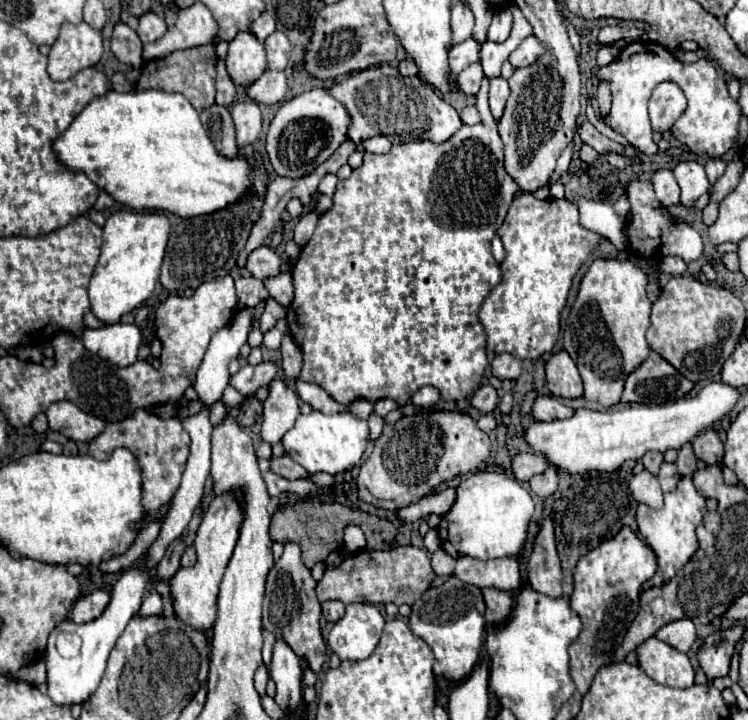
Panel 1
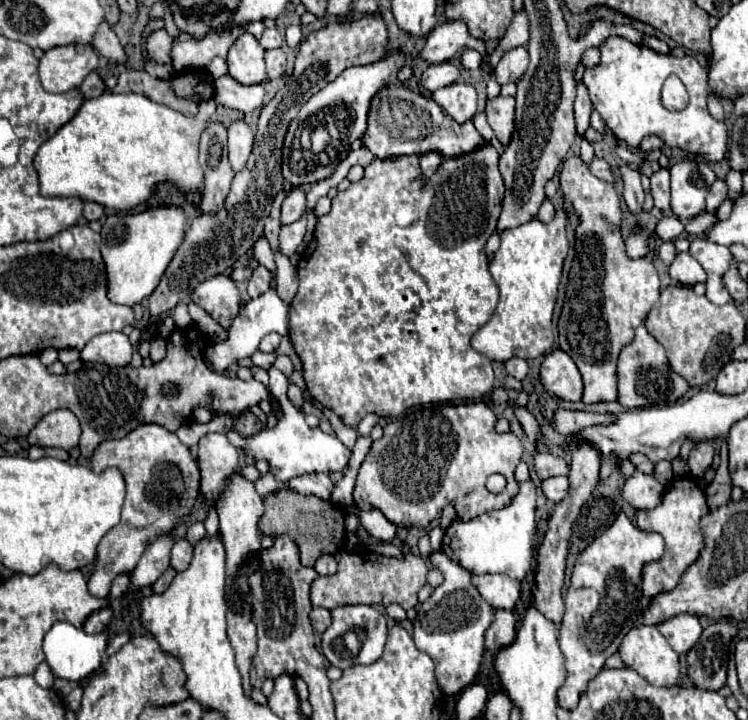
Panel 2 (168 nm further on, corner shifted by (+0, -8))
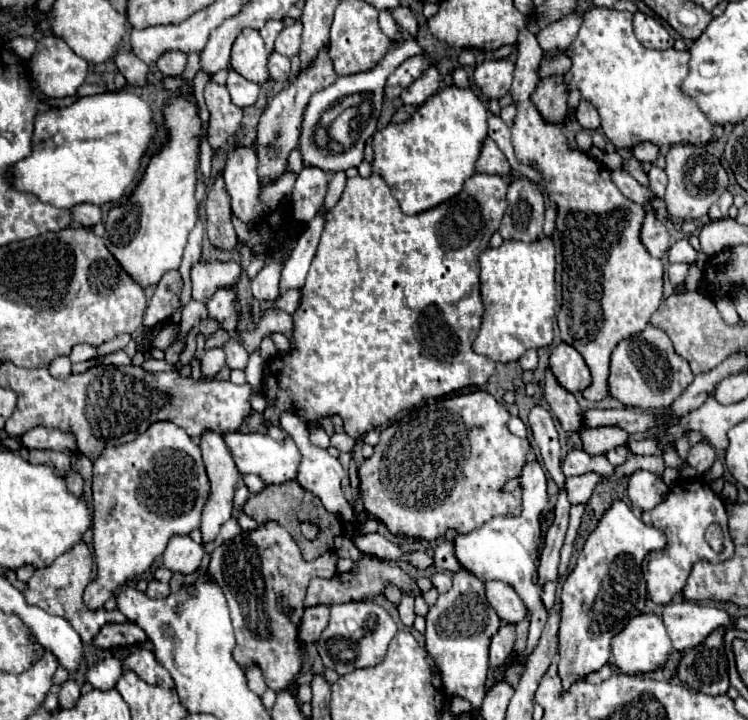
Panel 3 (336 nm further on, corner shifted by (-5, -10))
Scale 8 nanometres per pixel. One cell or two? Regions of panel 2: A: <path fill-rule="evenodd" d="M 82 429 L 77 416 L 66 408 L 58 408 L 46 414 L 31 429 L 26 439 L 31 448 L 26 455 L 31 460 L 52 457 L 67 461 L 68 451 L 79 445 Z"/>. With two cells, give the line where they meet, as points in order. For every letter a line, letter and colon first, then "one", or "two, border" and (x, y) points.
A: two, border (32, 446), (52, 446), (67, 451)

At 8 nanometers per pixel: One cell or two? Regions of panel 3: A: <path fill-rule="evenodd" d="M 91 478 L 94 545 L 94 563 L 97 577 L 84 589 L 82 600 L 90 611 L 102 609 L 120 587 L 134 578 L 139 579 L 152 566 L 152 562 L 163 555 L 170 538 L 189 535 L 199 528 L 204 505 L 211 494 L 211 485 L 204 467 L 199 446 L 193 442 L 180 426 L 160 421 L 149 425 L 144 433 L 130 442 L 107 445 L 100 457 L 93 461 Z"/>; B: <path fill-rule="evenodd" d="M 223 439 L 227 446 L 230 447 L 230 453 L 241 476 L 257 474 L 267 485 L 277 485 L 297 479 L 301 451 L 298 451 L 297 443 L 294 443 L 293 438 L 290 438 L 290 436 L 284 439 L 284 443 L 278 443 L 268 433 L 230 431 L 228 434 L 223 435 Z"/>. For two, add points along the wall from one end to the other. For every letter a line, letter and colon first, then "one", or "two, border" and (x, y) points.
A: one
B: one

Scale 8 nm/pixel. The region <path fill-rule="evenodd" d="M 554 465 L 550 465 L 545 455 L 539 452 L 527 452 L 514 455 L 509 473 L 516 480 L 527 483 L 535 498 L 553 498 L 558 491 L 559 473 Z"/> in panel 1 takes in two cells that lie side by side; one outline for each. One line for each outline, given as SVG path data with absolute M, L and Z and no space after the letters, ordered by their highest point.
M527 452L514 455L512 465L510 466L509 473L512 474L516 480L527 483L536 474L549 468L550 462L545 455L539 452Z
M549 465L547 470L541 472L541 474L536 474L531 480L528 480L527 485L535 498L539 499L538 496L541 496L541 498L544 498L543 501L546 501L556 495L556 491L560 487L558 472L554 465Z

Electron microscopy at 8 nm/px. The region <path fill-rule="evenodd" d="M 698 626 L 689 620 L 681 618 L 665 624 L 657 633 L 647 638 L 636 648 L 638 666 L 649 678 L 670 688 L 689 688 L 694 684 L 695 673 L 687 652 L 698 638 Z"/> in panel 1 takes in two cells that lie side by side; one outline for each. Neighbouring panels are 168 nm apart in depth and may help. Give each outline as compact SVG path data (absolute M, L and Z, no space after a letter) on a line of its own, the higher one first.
M681 618L681 620L669 622L669 624L659 628L654 636L669 646L673 646L676 650L687 653L697 641L697 632L698 626L692 620Z
M654 635L636 648L638 666L649 678L670 688L689 688L695 673L688 654L676 650Z

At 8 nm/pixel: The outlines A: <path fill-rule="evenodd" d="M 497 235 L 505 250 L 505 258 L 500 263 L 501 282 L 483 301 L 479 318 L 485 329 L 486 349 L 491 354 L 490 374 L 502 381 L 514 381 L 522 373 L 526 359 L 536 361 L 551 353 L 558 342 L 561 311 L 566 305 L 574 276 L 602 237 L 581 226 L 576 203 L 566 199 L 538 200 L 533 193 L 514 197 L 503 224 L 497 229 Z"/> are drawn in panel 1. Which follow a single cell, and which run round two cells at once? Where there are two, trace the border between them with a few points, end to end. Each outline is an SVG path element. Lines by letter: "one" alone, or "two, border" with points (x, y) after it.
A: two, border (491, 356), (501, 352), (508, 352), (522, 362)

